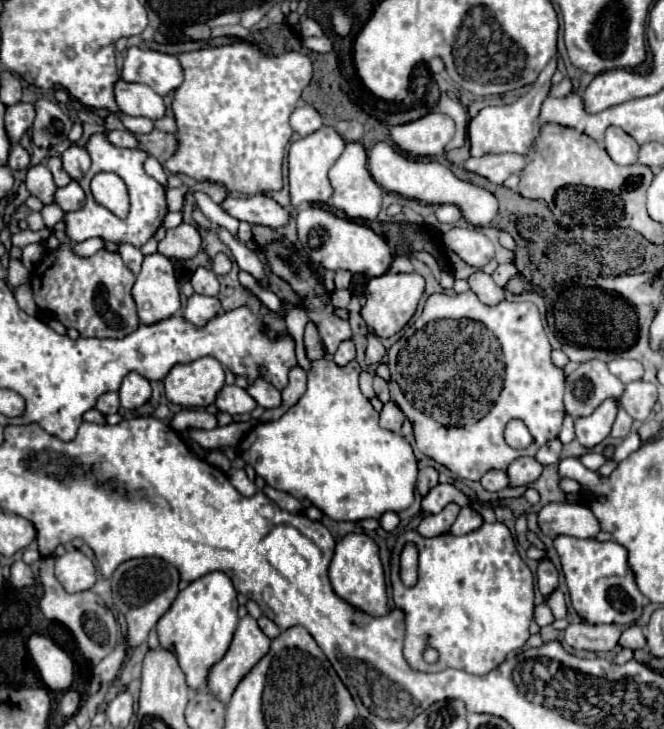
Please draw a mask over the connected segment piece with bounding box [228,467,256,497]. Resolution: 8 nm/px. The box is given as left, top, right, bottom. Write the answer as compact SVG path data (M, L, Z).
M230 469L228 471L228 477L230 477L230 483L242 493L242 495L246 495L246 497L250 497L250 495L254 495L256 493L256 487L254 487L254 483L246 477L246 473L244 473L244 469Z

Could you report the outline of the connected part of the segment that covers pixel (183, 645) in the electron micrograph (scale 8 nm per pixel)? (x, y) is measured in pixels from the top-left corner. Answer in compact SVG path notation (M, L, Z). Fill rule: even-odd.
M222 571L208 573L192 581L184 591L178 593L170 609L160 617L156 629L160 637L160 647L170 649L186 675L186 681L192 689L204 687L208 669L218 663L234 635L234 623L238 623L238 601L236 589L230 577Z

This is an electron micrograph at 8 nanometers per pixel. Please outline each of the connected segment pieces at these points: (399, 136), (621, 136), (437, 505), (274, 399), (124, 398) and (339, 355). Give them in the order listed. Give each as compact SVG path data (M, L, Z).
M430 111L426 117L390 127L392 143L410 157L442 155L446 143L454 135L454 121L448 115Z
M610 127L604 135L604 147L612 161L618 165L632 165L638 159L640 145L624 129Z
M436 485L430 489L430 493L422 499L422 511L424 513L440 513L448 503L458 503L460 507L466 507L470 497L456 489L454 485Z
M258 377L254 383L250 383L246 387L248 395L254 397L254 401L264 407L264 409L272 409L272 407L278 407L282 403L280 399L280 391L274 389L274 385L270 385L268 381L264 381L262 377Z
M128 373L122 381L122 387L120 387L120 403L122 407L126 409L136 409L140 405L144 405L150 395L152 395L152 389L150 389L150 381L144 379L142 375L138 373Z
M344 341L344 343L340 343L340 347L334 353L334 363L338 367L344 367L344 365L348 365L354 359L354 355L356 355L354 341Z

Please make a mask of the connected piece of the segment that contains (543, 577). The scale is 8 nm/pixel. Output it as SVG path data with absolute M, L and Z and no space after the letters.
M542 559L538 565L538 587L544 599L548 599L558 589L558 571L550 559Z

